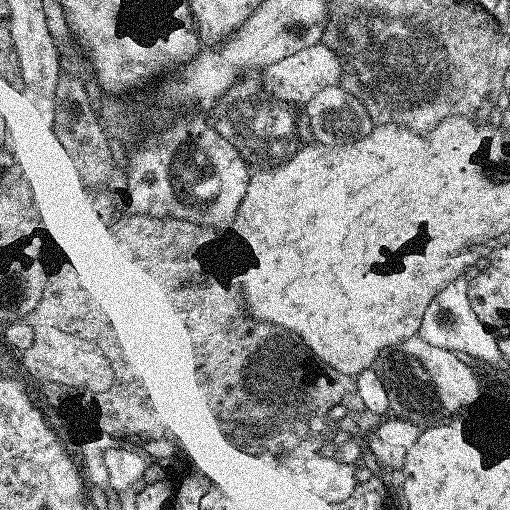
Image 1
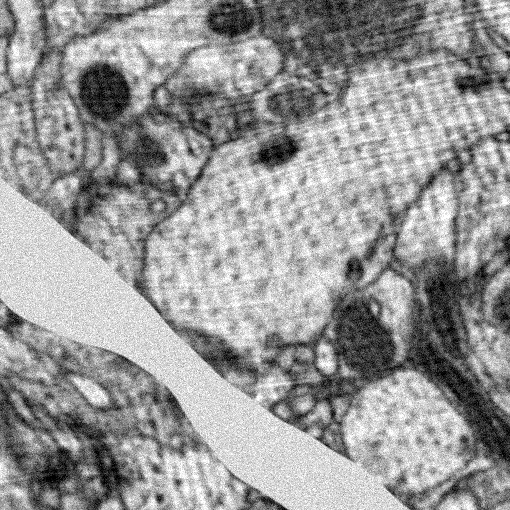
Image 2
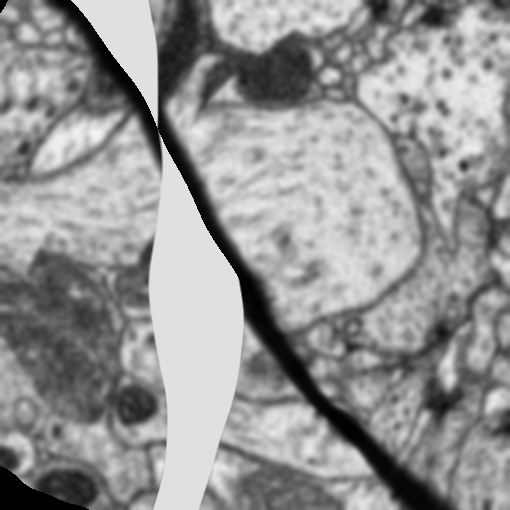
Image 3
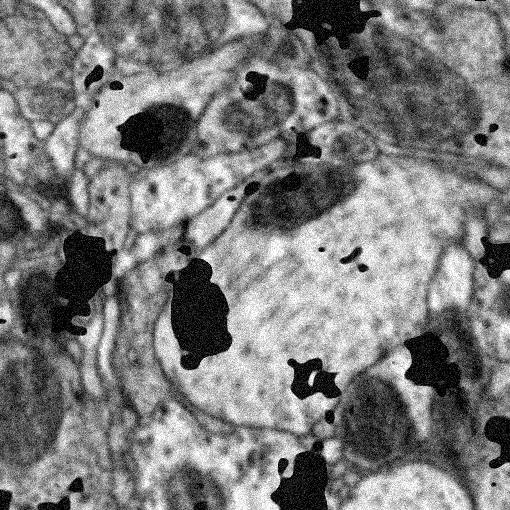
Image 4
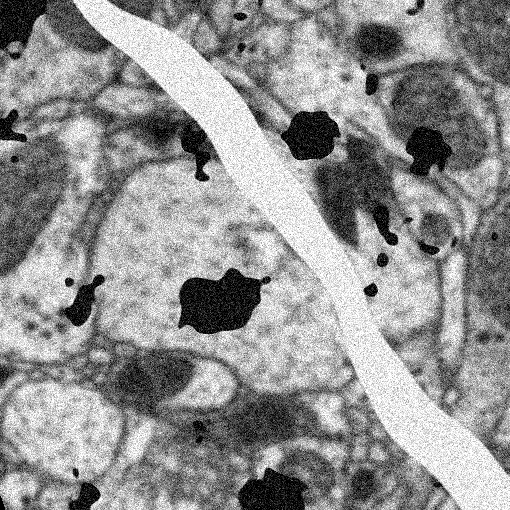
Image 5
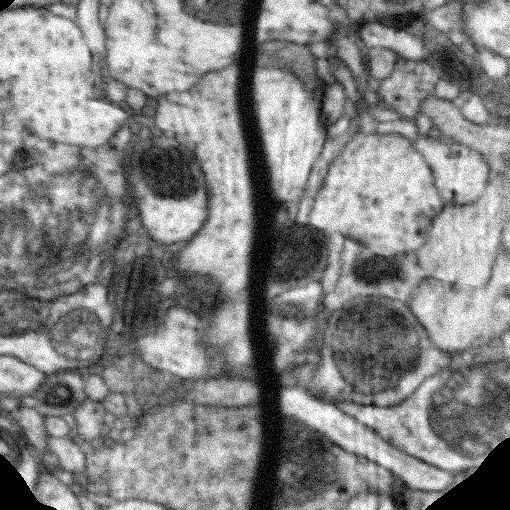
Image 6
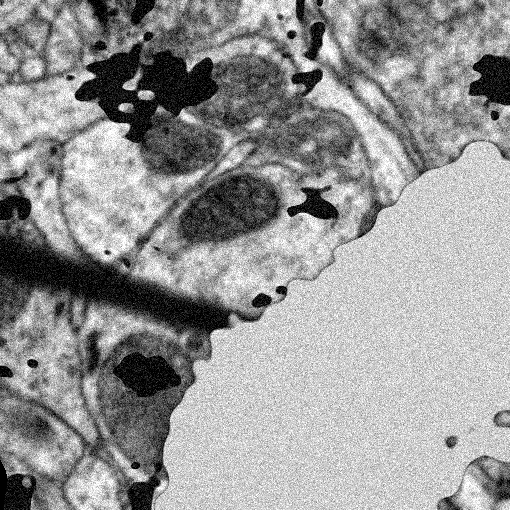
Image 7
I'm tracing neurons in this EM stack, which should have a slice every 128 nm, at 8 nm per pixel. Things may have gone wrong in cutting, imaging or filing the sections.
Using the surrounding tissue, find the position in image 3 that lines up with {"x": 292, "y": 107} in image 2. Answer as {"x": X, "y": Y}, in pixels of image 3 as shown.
{"x": 134, "y": 283}

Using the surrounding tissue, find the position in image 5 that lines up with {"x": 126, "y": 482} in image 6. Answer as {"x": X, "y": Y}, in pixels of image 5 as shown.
{"x": 494, "y": 402}

